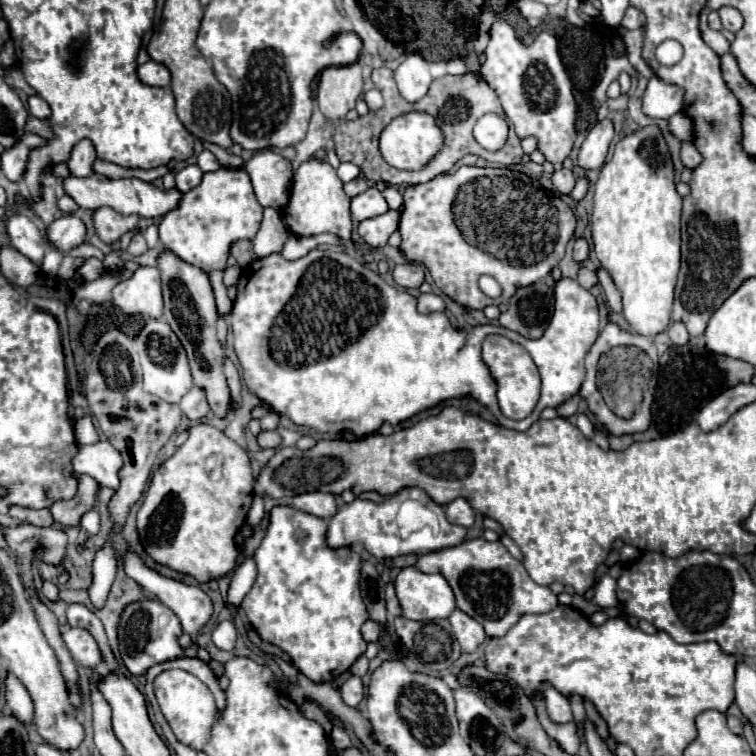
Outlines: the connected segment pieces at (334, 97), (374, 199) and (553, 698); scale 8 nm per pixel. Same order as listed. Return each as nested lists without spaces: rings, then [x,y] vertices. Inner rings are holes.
[[[358,62],[348,66],[330,66],[320,72],[316,102],[320,112],[334,120],[344,118],[354,108],[356,98],[362,94],[362,66]]]
[[[368,188],[366,192],[352,198],[352,206],[350,206],[352,220],[362,222],[366,218],[374,218],[384,212],[388,212],[388,204],[378,188]]]
[[[542,684],[544,696],[546,696],[546,706],[548,706],[548,714],[554,722],[564,724],[572,720],[572,708],[570,702],[564,694],[560,694],[556,688],[552,688],[550,684]]]

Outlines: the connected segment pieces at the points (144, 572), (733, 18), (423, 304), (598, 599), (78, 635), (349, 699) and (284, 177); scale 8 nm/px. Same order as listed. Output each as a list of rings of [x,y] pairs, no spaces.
[[[128,550],[124,554],[122,564],[124,564],[124,574],[128,578],[136,580],[142,588],[146,588],[150,594],[154,594],[160,602],[164,602],[180,618],[184,632],[188,632],[190,636],[196,636],[198,630],[210,620],[210,616],[212,616],[212,600],[198,586],[190,586],[190,584],[184,584],[184,582],[178,582],[178,580],[172,580],[172,578],[166,578],[166,576],[158,574],[156,570],[146,566],[146,562],[132,550]]]
[[[732,6],[720,8],[718,14],[720,14],[720,20],[722,20],[722,26],[724,26],[726,30],[734,32],[734,34],[736,34],[736,32],[742,28],[742,24],[744,24],[742,14],[740,14],[736,8],[732,8]]]
[[[420,294],[418,298],[418,312],[420,314],[430,314],[430,312],[444,312],[444,300],[436,294]]]
[[[608,576],[602,578],[602,582],[595,585],[595,593],[593,601],[602,609],[614,607],[618,604],[616,596],[614,596],[614,588],[616,588],[616,580]]]
[[[66,628],[66,632],[62,632],[62,638],[68,646],[68,650],[72,652],[74,660],[80,666],[86,668],[96,668],[102,664],[102,652],[96,644],[96,640],[92,638],[92,634],[84,628]]]
[[[350,676],[342,686],[342,698],[348,706],[358,706],[364,696],[364,684],[360,676]]]
[[[260,150],[246,162],[244,170],[252,180],[254,194],[262,206],[276,210],[286,206],[292,164],[284,156],[272,150]]]

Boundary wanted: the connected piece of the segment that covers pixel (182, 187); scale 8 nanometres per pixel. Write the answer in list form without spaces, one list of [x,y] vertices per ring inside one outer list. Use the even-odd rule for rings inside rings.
[[[196,164],[186,166],[184,170],[180,170],[180,172],[176,174],[176,188],[178,188],[180,192],[188,192],[188,190],[196,188],[196,186],[202,182],[202,176],[204,176],[204,172],[202,172]]]

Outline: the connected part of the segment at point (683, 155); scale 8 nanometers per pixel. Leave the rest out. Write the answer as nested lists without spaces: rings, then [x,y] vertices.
[[[680,142],[680,160],[686,168],[696,168],[702,162],[702,156],[698,156],[698,150],[692,142]]]

